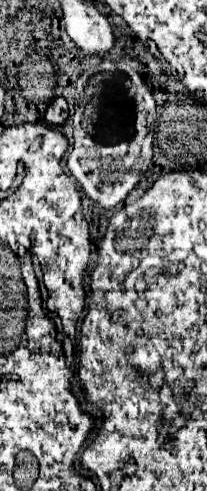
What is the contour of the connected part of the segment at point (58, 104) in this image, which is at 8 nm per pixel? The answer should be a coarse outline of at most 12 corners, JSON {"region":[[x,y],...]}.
{"region":[[64,97],[48,105],[46,123],[60,125],[68,117],[68,105]]}

